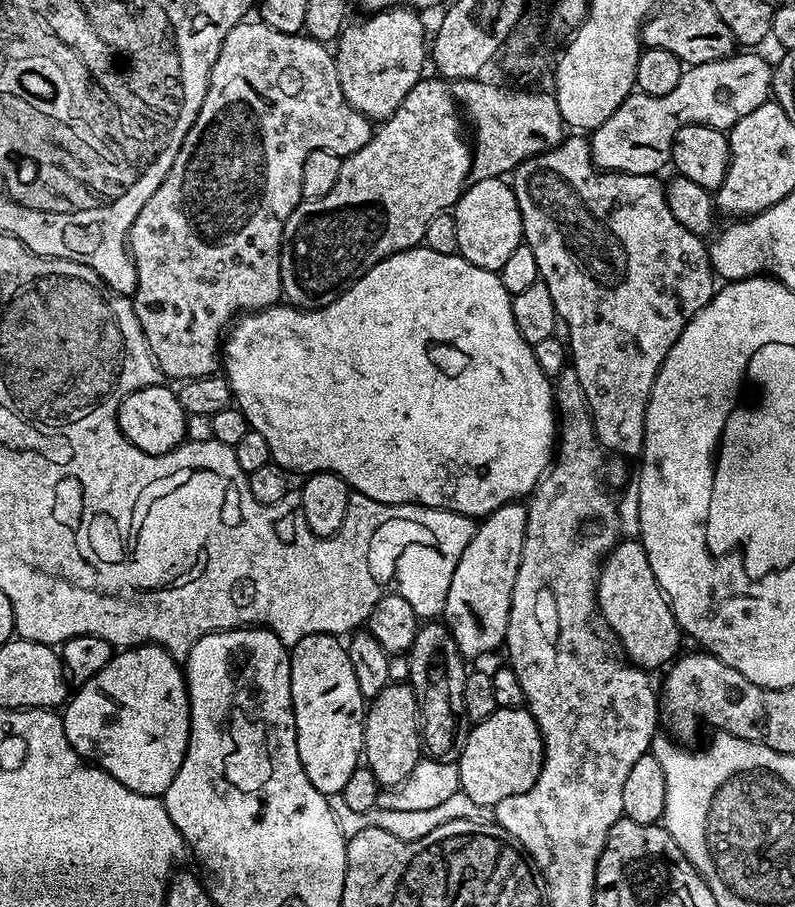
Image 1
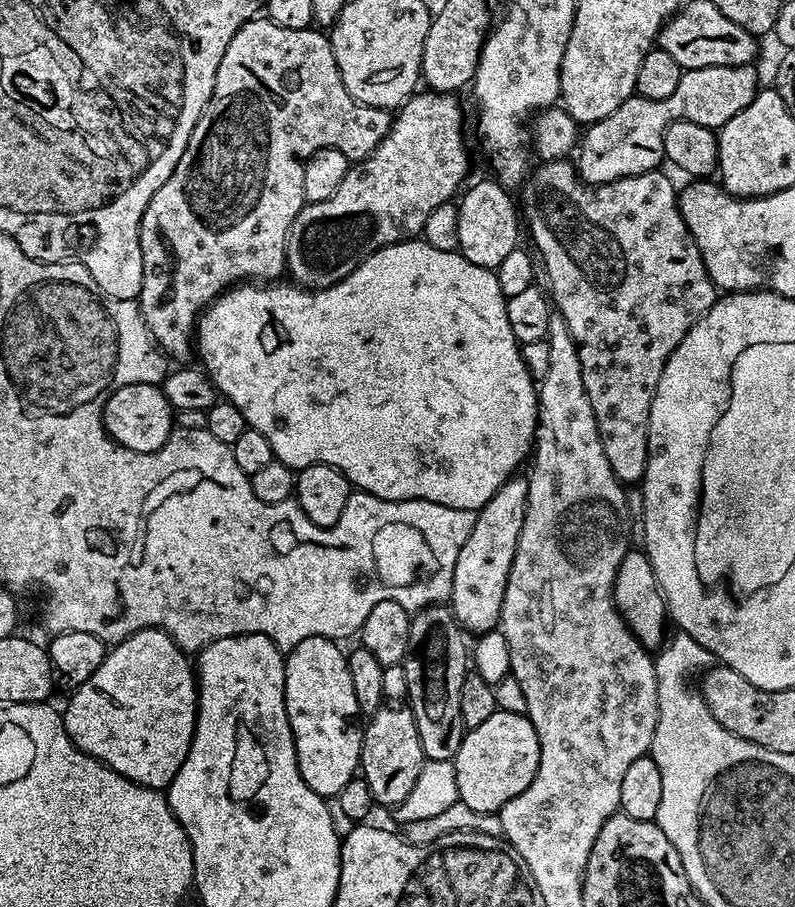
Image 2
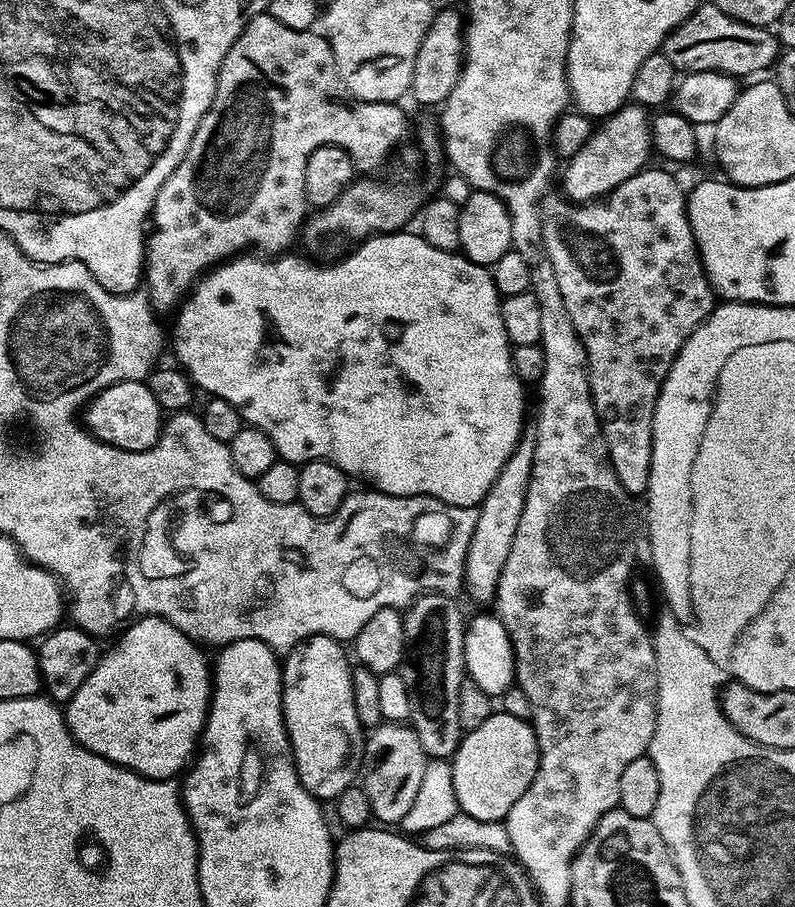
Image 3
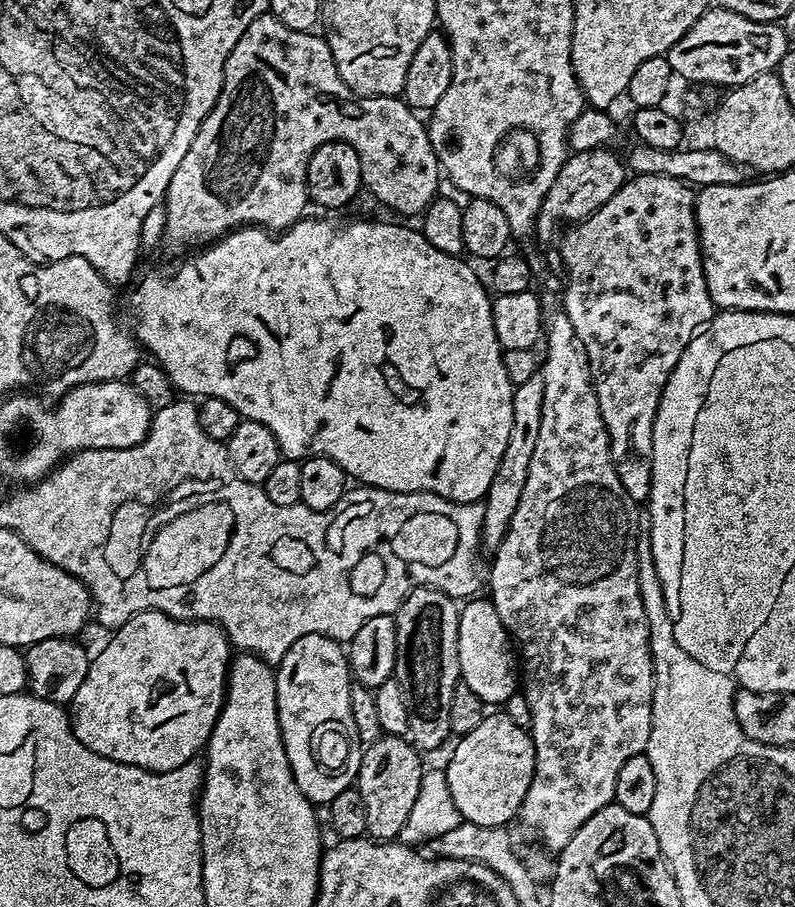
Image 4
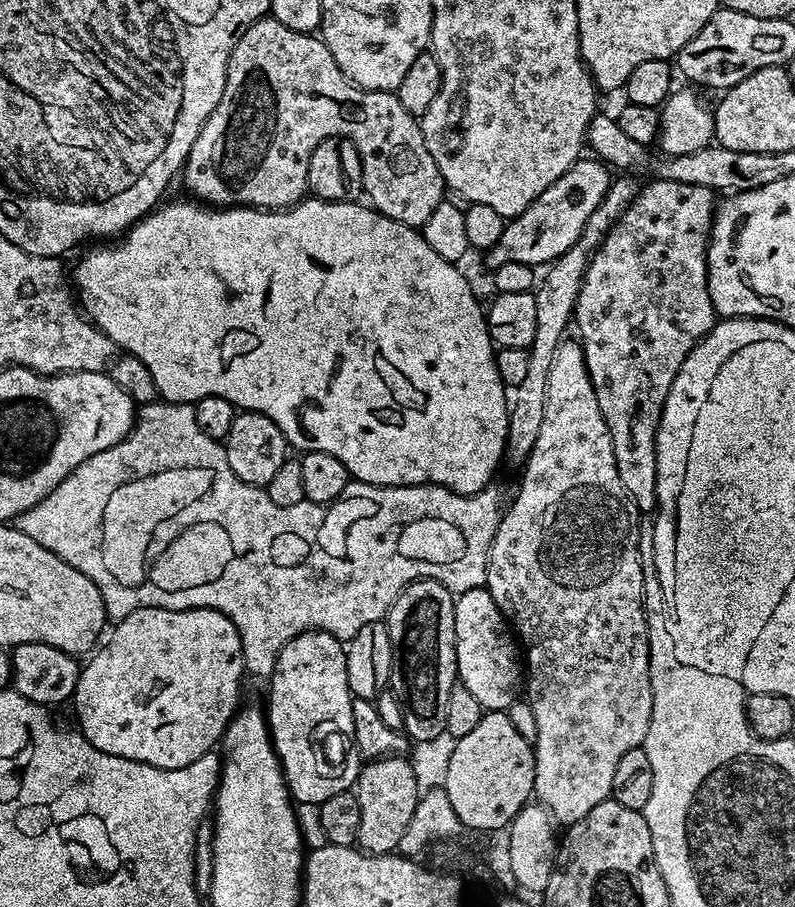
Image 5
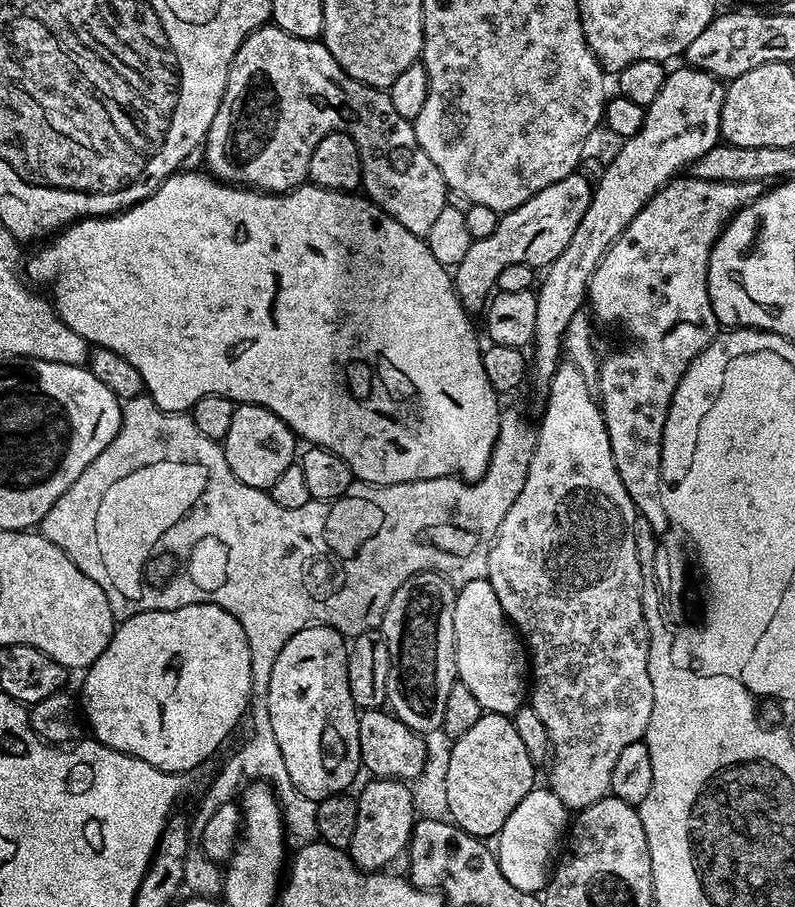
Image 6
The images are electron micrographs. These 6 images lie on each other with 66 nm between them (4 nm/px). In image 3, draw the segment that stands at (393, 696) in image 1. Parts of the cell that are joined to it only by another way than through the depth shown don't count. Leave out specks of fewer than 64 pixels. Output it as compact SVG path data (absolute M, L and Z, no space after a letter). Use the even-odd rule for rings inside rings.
M382 722L367 733L362 765L362 787L370 798L372 815L381 825L396 826L409 814L414 798L421 789L423 774L430 757L422 750L418 734L407 723Z

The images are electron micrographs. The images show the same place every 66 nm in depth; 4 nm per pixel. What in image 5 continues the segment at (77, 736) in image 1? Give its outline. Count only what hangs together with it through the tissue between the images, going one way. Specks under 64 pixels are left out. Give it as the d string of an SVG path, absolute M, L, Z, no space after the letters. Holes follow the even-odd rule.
M136 608L124 620L115 625L112 633L107 633L106 639L87 657L81 667L78 686L74 690L70 701L71 707L76 707L76 716L80 719L78 731L86 737L90 746L102 750L106 754L114 754L118 758L130 758L134 762L142 762L159 768L185 768L197 758L208 756L211 748L221 743L228 723L238 711L240 700L240 679L245 679L244 651L238 630L234 622L226 614L213 608L187 608L186 610L166 610L165 608Z

